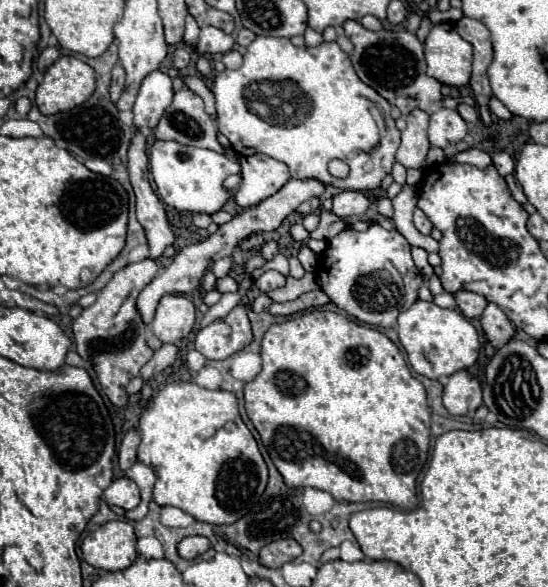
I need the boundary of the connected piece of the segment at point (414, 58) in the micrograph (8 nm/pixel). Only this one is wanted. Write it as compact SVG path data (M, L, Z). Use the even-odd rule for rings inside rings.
M349 20L343 24L345 36L353 42L355 52L351 56L351 62L355 66L357 76L369 84L375 92L379 92L389 104L395 104L403 116L407 116L413 108L427 110L431 104L441 102L441 84L435 78L429 78L425 74L425 56L423 56L423 44L417 40L415 34L407 30L381 30L371 32L363 28L359 22Z

